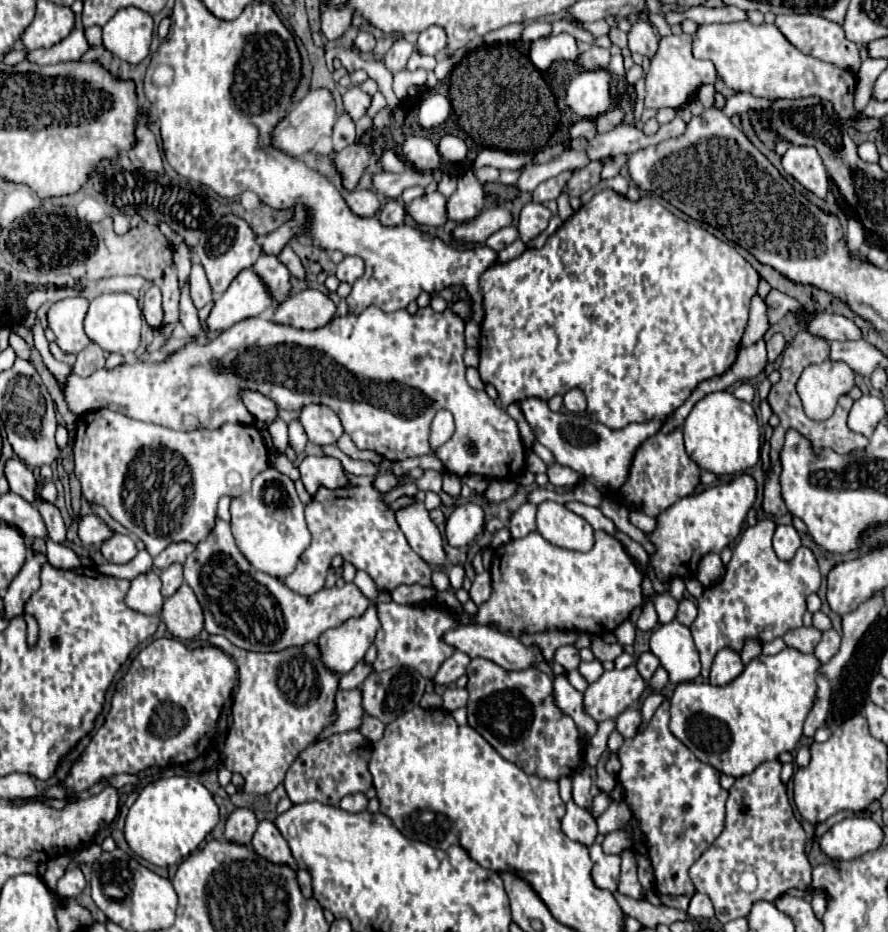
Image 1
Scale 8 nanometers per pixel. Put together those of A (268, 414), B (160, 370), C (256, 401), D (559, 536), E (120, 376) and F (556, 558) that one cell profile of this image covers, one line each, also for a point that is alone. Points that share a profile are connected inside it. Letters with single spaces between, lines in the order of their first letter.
A C
B E
D
F

